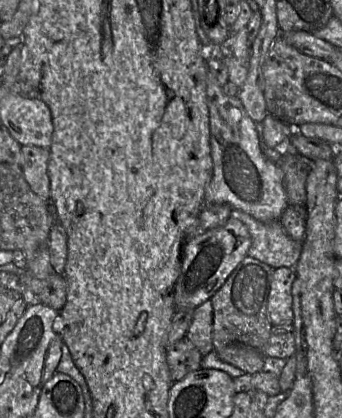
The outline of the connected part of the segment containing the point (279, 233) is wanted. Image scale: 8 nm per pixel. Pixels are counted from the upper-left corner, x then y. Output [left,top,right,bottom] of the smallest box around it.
[230,209,302,268]

